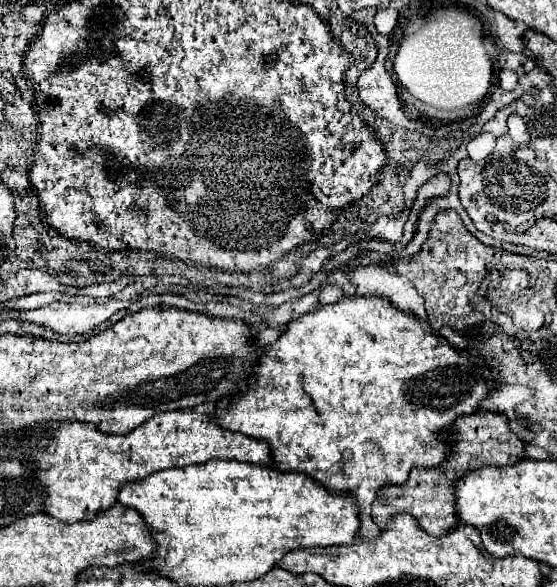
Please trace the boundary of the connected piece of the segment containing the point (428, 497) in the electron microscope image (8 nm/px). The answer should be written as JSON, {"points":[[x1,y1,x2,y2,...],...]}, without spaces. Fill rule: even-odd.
{"points":[[477,410,471,416,461,416,453,424,453,436,457,444,441,466,435,468,413,468,409,480,403,486,383,486,377,492,377,500,373,502,373,520,385,530,395,514,407,512,417,518,419,526,431,536,449,534,459,526,457,510,455,510,455,480,463,478,463,474,485,468,485,466,513,466,521,462,525,456,525,442,511,430,511,420,501,412]]}

